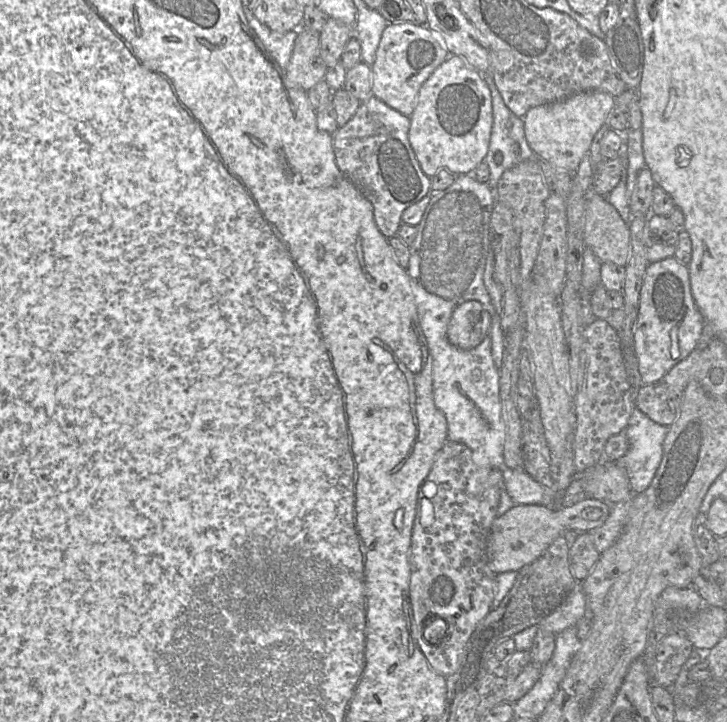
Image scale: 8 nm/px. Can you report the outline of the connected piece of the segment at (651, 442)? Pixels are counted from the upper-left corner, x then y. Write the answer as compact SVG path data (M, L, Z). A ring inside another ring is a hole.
M635 408L624 430L629 442L627 453L618 461L628 473L633 493L641 493L651 484L663 458L669 426L652 420Z

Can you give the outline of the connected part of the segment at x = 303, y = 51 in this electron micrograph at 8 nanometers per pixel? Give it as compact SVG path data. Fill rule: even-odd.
M300 27L297 33L286 78L291 87L308 92L324 79L328 68L320 58L320 32Z

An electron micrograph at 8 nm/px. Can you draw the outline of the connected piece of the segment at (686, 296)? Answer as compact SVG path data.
M675 257L650 263L640 292L634 351L644 384L653 383L685 359L700 341L705 319L691 291L689 269Z

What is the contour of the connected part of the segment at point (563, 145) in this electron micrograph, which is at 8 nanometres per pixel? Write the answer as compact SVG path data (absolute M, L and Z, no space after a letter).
M598 90L581 92L560 101L530 108L523 117L527 142L536 157L548 161L553 166L575 174L582 159L589 154L595 134L607 122L615 98Z

